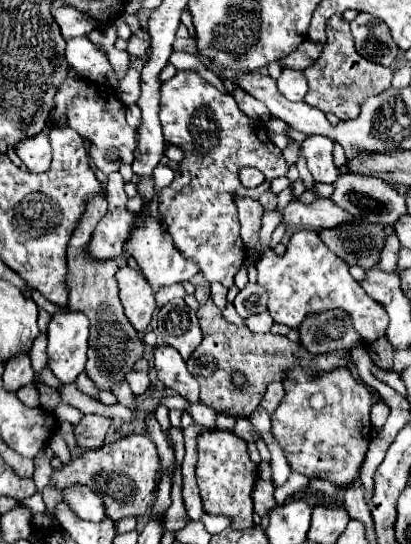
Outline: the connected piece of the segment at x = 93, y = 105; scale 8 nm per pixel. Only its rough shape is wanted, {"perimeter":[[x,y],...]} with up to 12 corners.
{"perimeter":[[71,71],[55,91],[57,121],[89,141],[103,173],[133,163],[137,133],[115,89]]}

